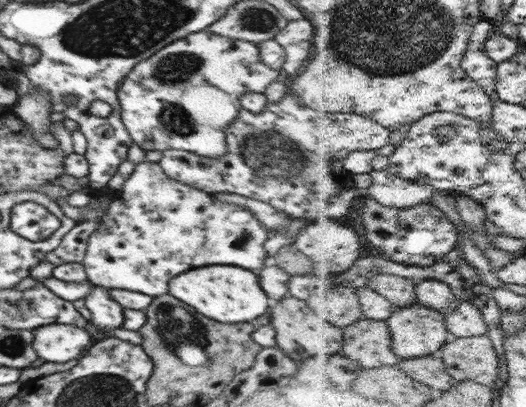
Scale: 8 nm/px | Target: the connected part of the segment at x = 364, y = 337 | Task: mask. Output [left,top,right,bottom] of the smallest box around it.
[344,316,399,369]

